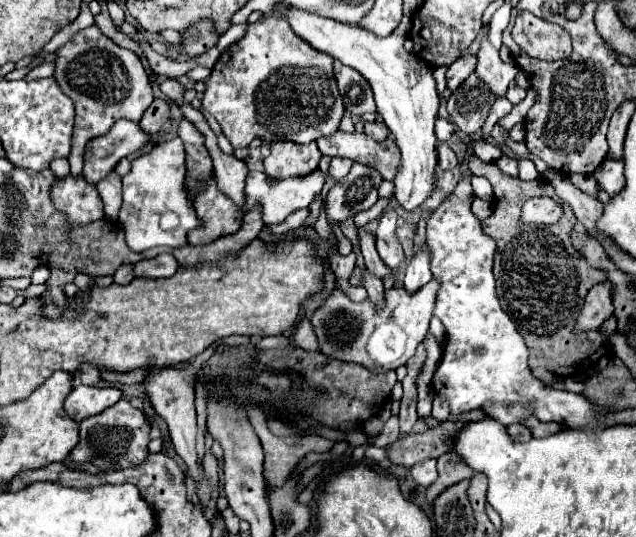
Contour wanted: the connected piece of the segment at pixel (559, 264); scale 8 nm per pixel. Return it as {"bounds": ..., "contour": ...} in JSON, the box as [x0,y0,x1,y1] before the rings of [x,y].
{"bounds":[470,155,610,377],"contour":[[[476,155],[470,157],[472,175],[486,177],[494,187],[496,207],[488,219],[482,221],[484,233],[496,241],[494,275],[496,293],[502,309],[510,313],[520,335],[530,349],[530,369],[544,367],[556,375],[570,377],[576,371],[584,371],[584,365],[596,365],[600,357],[608,357],[610,341],[600,329],[588,333],[574,333],[576,315],[582,311],[582,301],[590,291],[592,267],[570,245],[570,229],[576,223],[572,209],[564,207],[564,217],[556,225],[522,225],[522,205],[530,197],[550,195],[558,199],[554,187],[538,177],[534,181],[512,179],[504,175],[494,163],[484,163]]]}

